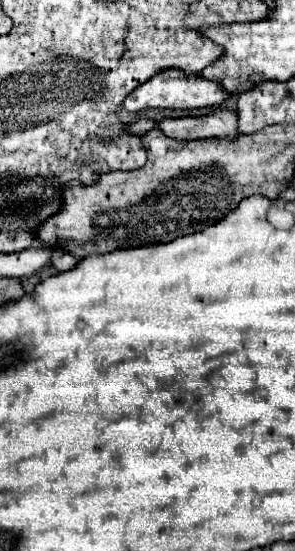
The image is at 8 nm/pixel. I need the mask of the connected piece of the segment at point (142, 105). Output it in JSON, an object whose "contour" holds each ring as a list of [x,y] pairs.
{"contour":[[[167,69],[165,73],[157,73],[147,83],[137,87],[125,101],[123,107],[127,111],[141,111],[149,107],[161,107],[161,109],[199,109],[199,107],[213,107],[221,105],[225,99],[229,99],[229,93],[215,85],[213,81],[203,79],[201,75],[185,75],[177,69]]]}

